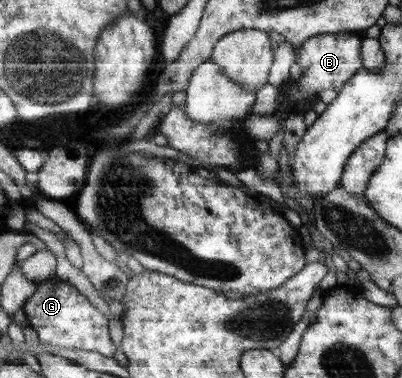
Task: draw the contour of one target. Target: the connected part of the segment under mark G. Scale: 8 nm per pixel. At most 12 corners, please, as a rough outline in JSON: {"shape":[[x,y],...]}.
{"shape":[[59,277],[23,304],[40,343],[113,358],[108,319]]}

